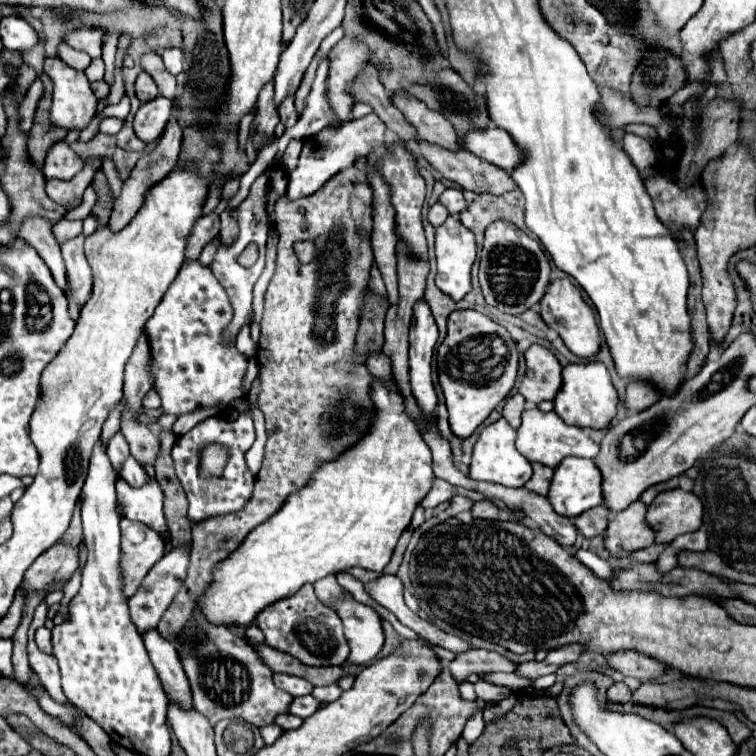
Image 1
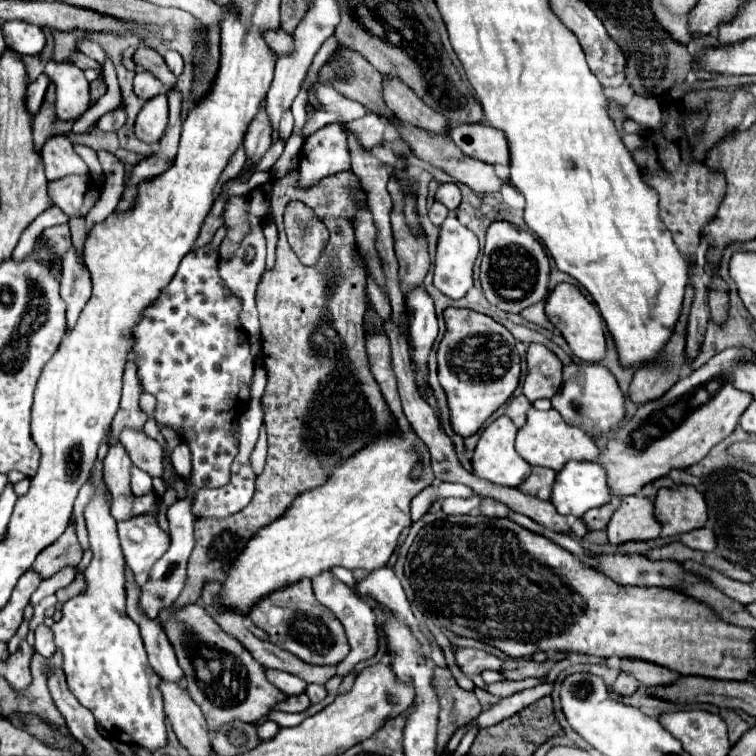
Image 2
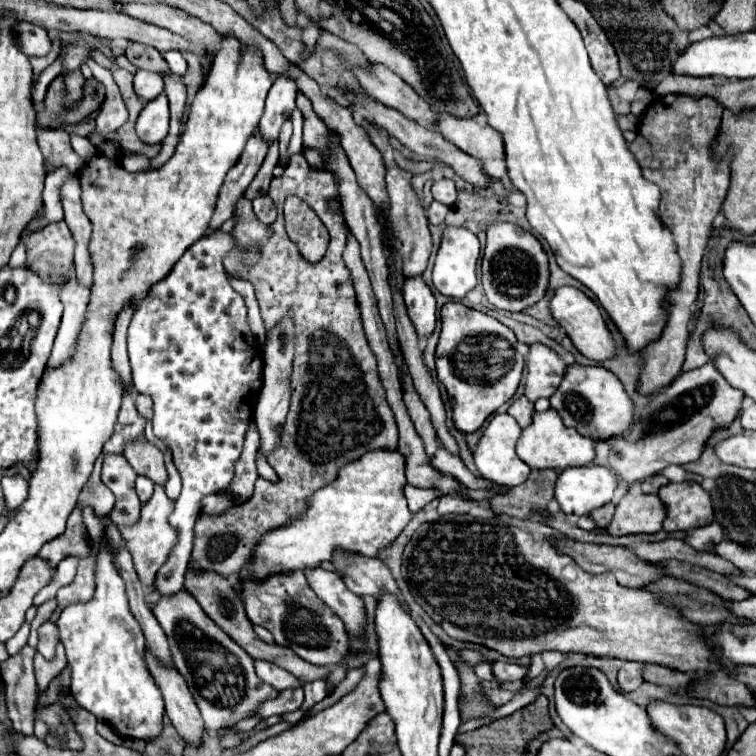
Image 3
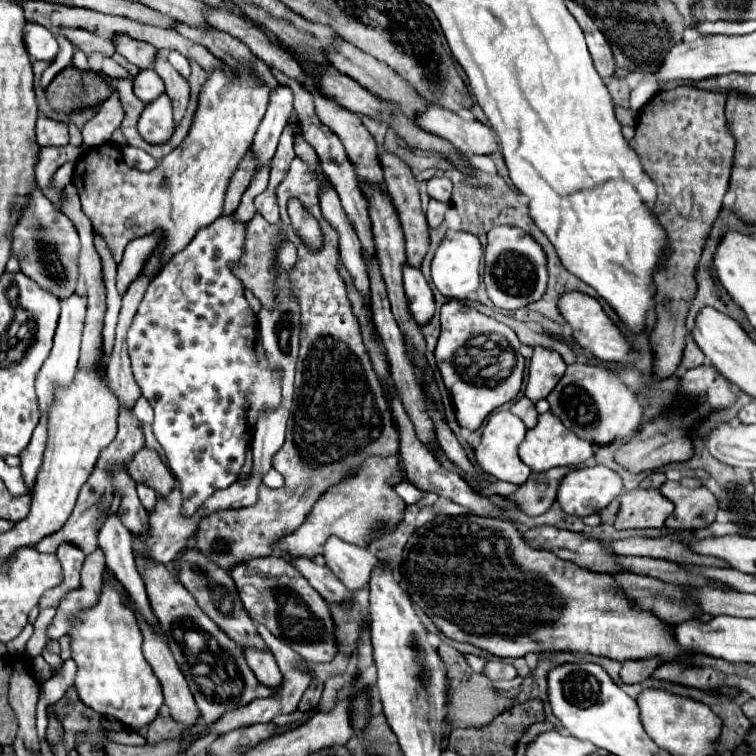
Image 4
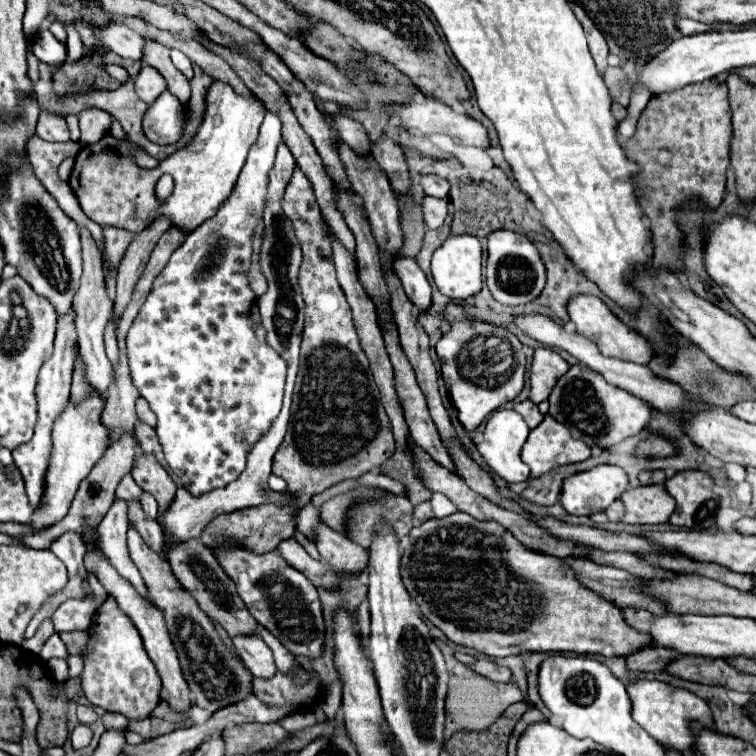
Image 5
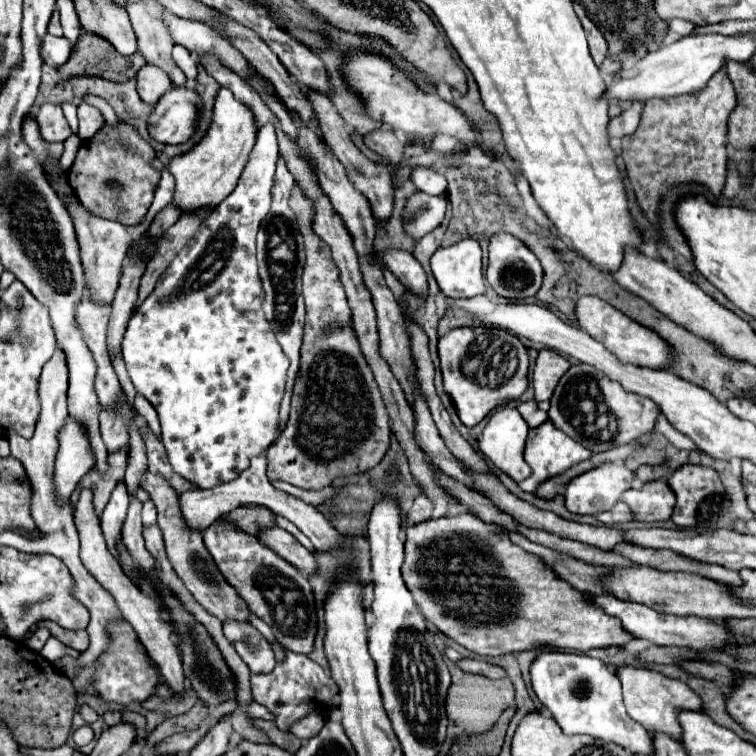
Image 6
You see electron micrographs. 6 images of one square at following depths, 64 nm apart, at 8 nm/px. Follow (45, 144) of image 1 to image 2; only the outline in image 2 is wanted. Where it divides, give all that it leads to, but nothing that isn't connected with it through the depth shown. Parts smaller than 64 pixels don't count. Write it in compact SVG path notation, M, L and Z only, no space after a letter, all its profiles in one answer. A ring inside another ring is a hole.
M50 84L46 90L42 108L34 116L32 132L34 132L36 150L42 148L46 138L56 136L56 134L66 134L70 128L72 128L72 122L62 122L60 118L56 118L56 88L54 88L54 84Z

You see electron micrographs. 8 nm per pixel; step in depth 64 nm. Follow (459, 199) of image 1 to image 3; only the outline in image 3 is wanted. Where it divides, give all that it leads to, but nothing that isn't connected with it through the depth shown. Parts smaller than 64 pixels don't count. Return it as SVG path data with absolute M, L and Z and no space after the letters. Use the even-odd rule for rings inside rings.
M440 178L440 180L434 180L432 184L432 196L434 200L446 204L446 206L452 206L456 202L456 186L452 180L448 178Z

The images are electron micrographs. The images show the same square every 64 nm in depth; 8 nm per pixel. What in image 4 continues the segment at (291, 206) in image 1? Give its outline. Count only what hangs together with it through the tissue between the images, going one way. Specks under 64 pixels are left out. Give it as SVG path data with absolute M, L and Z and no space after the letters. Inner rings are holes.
M294 158L288 176L278 186L280 222L272 226L260 218L260 214L256 214L248 222L244 256L234 268L234 274L248 290L252 290L262 306L272 308L274 274L270 268L274 248L282 238L292 240L298 248L298 262L292 270L292 292L300 300L302 332L294 404L288 420L286 442L272 458L272 466L284 476L286 482L284 488L280 488L280 496L262 496L260 504L250 508L214 512L200 522L194 536L196 546L224 570L230 570L234 564L248 558L272 554L274 544L292 534L304 522L306 514L312 510L322 492L354 476L370 456L398 454L398 432L394 428L392 414L382 396L382 386L372 370L368 352L362 344L358 320L352 314L346 298L346 286L338 276L338 234L320 214L318 176L320 174ZM292 198L300 200L304 210L318 220L324 234L324 244L320 248L308 248L294 232L286 210Z

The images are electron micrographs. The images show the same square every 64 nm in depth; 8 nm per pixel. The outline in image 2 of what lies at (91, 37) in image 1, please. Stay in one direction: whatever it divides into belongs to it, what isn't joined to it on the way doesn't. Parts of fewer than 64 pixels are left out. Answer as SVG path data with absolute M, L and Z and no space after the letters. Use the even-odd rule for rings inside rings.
M82 40L80 44L78 44L78 48L86 54L86 56L90 56L92 60L96 60L98 64L104 64L104 60L106 60L106 54L104 54L104 50L96 44L96 42L90 42L90 40Z

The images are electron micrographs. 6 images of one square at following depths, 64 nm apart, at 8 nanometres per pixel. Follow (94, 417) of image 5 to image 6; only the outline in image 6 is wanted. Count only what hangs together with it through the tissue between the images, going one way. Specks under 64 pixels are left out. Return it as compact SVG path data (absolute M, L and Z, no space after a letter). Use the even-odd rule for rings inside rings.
M68 418L66 426L60 430L60 448L56 454L54 476L58 498L66 500L72 496L80 478L92 468L92 454L88 448L88 436L76 420Z

